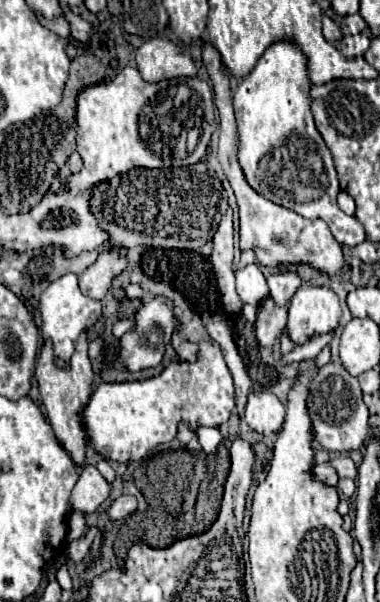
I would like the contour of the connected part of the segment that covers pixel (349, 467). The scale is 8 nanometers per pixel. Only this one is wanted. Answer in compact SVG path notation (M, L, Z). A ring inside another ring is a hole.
M337 456L331 460L331 464L339 472L339 478L355 478L357 476L357 468L349 456Z

